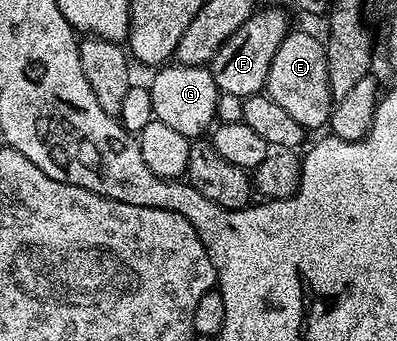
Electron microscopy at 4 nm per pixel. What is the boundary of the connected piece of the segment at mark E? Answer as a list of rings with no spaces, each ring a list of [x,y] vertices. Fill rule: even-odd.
[[[289,31],[282,46],[278,46],[278,54],[274,54],[274,62],[270,62],[266,94],[305,130],[324,128],[329,123],[334,101],[327,80],[327,54],[321,38],[319,40],[308,32]]]

